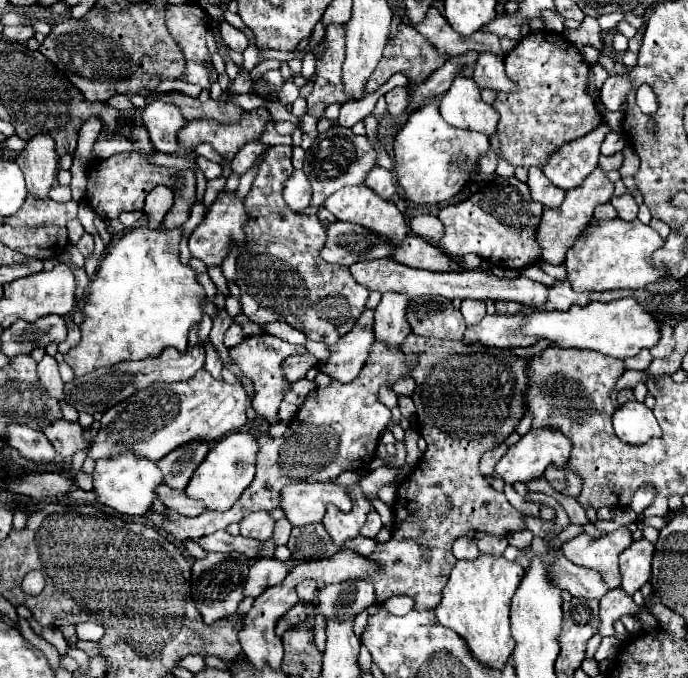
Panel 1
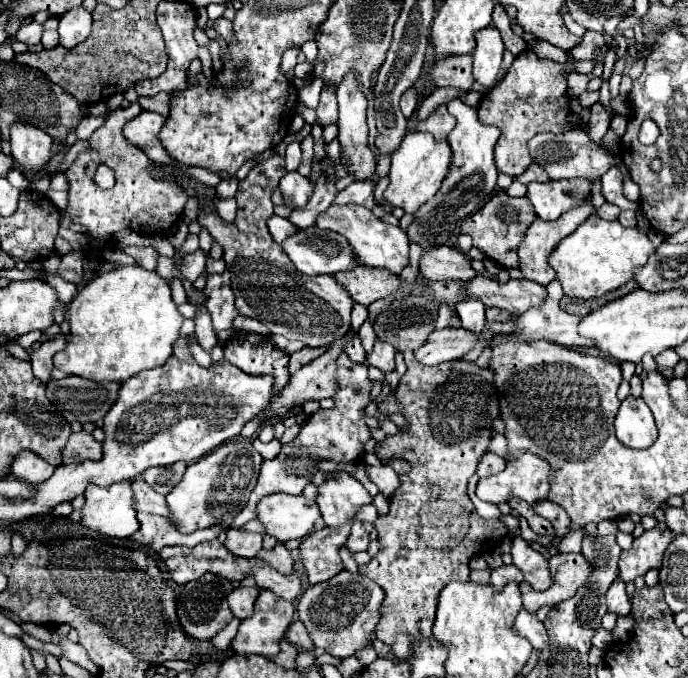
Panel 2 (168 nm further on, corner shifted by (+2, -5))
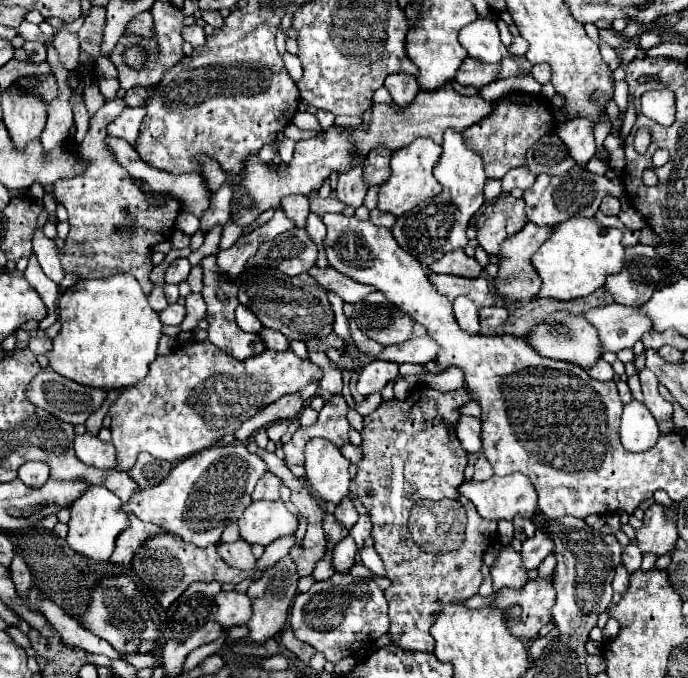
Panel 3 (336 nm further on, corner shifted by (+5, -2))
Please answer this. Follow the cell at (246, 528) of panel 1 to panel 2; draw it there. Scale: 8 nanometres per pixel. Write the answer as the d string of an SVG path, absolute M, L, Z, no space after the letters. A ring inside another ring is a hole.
M228 529L224 547L236 557L254 559L262 551L262 535L260 533L242 533L238 529Z

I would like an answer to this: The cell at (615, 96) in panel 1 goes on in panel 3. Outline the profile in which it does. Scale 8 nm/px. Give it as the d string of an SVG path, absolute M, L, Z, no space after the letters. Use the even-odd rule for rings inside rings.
M573 118L571 122L559 124L555 132L569 146L569 154L573 154L573 160L577 160L577 164L581 166L585 166L597 150L593 122L589 118Z

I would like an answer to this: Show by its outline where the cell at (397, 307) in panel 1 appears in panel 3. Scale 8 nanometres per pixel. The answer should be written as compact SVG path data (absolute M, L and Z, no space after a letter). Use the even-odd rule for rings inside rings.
M373 360L363 366L359 380L357 380L357 392L359 394L373 394L383 390L383 386L397 378L399 374L399 364L395 362L383 362L383 360Z

